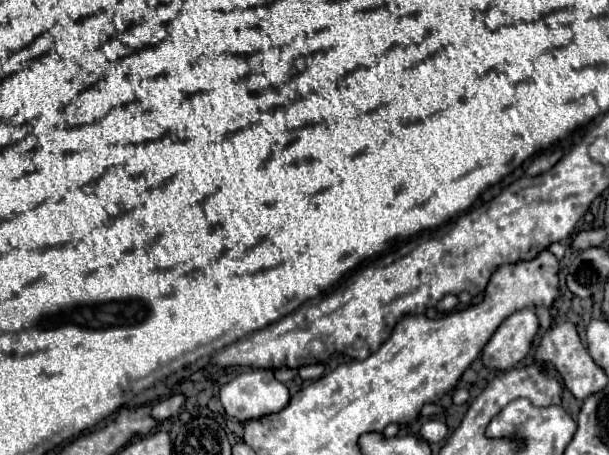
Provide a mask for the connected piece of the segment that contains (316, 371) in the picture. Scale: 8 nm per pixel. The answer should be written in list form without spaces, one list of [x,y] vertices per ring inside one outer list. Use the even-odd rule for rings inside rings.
[[[317,363],[300,367],[298,374],[303,380],[316,380],[323,375],[324,370],[324,365]]]

